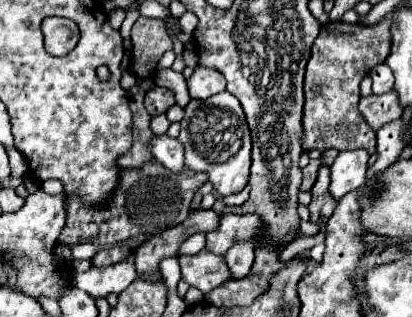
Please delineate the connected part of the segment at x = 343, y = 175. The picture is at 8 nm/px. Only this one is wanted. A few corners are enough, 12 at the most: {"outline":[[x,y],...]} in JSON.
{"outline":[[340,152],[330,166],[330,194],[356,190],[368,170],[368,152]]}

